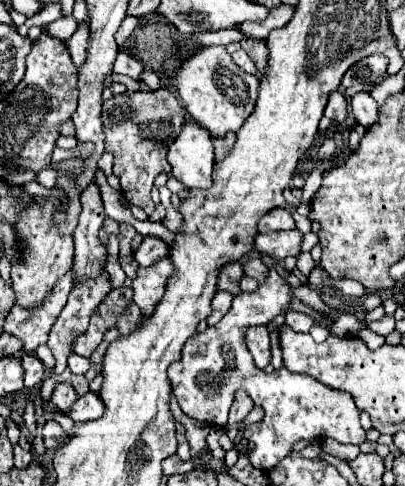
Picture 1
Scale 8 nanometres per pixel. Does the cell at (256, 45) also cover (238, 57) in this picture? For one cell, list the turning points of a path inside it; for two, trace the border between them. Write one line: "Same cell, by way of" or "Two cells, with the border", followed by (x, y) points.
Two cells, with the border (242, 48), (248, 53), (248, 56), (254, 61), (254, 64), (256, 65), (257, 75)

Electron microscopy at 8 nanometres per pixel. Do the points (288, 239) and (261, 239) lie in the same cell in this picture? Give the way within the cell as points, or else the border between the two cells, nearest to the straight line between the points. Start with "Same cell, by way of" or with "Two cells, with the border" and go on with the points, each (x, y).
Same cell, by way of (275, 244)

